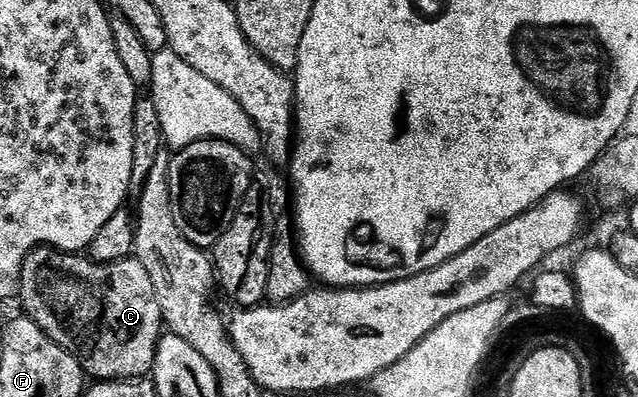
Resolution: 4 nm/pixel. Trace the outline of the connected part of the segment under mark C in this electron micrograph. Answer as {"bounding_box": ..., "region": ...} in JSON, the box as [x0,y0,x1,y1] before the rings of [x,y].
{"bounding_box":[19,247,163,381],"region":[[[38,247],[23,261],[19,300],[25,306],[24,314],[39,325],[39,329],[43,329],[55,345],[74,355],[86,376],[97,381],[144,380],[153,370],[157,343],[163,334],[163,320],[155,287],[151,285],[151,279],[140,261],[130,257],[114,263],[94,263],[88,257],[69,253],[60,263],[57,259],[49,259],[49,255],[50,248]]]}

